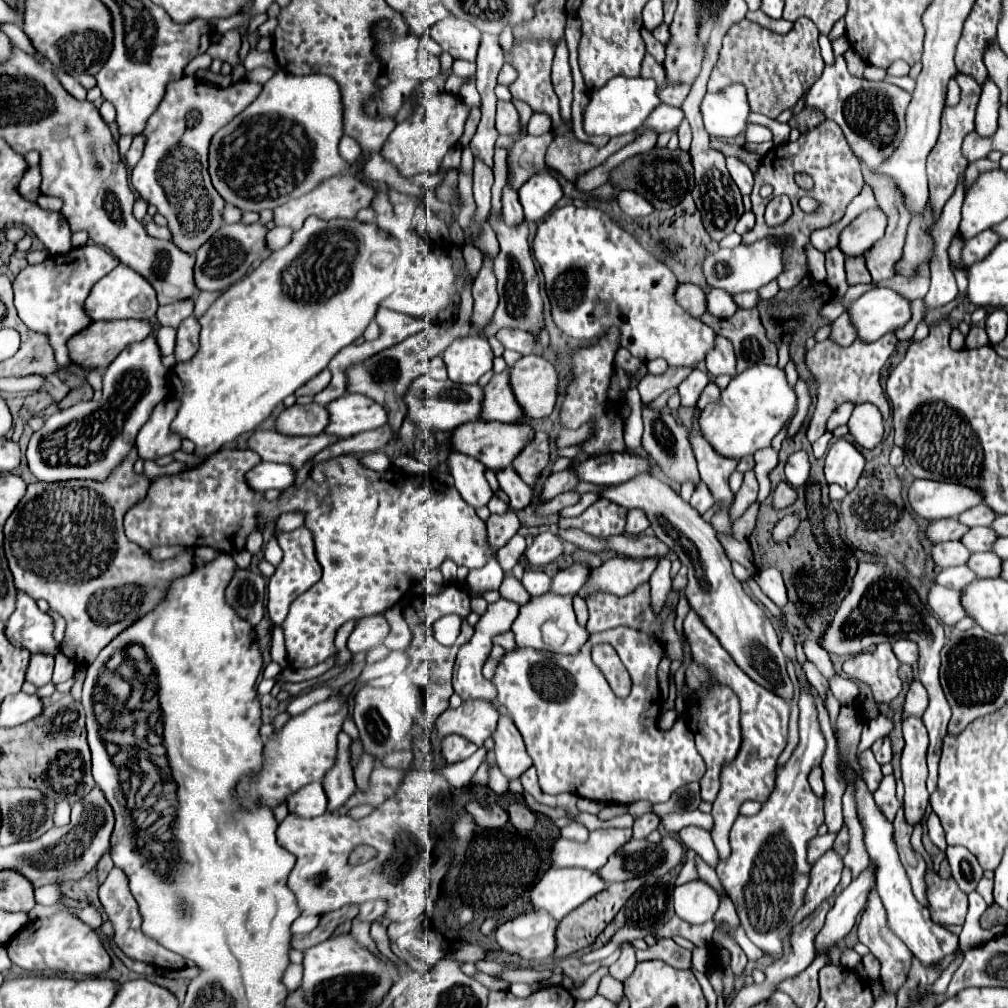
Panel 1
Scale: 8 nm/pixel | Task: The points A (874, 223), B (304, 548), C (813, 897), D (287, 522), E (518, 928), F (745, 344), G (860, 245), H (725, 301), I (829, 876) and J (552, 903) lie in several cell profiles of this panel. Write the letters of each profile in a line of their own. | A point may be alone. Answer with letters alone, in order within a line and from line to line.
A G
B
C I
D
E
F
H
J

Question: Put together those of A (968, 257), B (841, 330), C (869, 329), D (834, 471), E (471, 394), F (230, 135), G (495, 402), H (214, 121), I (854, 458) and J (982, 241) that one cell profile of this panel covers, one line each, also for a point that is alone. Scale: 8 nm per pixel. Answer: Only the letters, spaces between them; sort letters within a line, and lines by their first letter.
A J
B
C
D I
E
F
G
H

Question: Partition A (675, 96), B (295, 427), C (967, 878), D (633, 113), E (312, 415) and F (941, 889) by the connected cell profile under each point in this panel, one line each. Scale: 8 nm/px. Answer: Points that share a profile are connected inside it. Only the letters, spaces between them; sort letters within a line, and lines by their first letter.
A
B E
C
D
F

